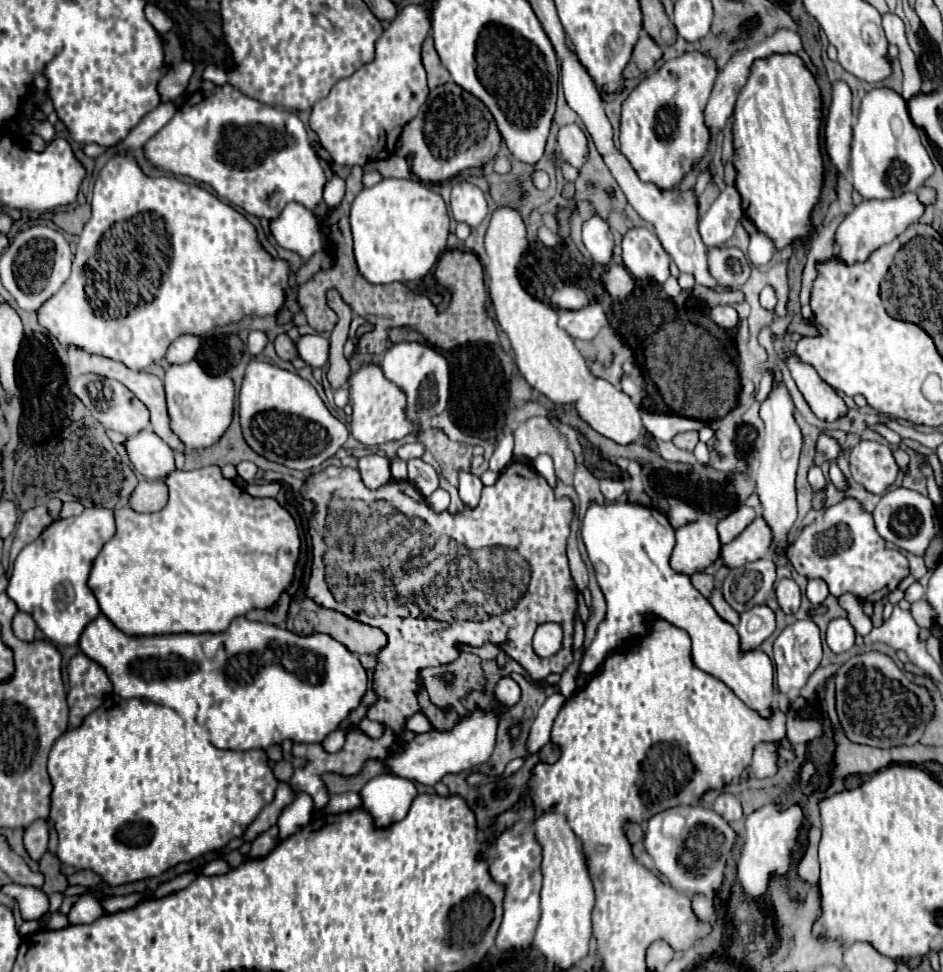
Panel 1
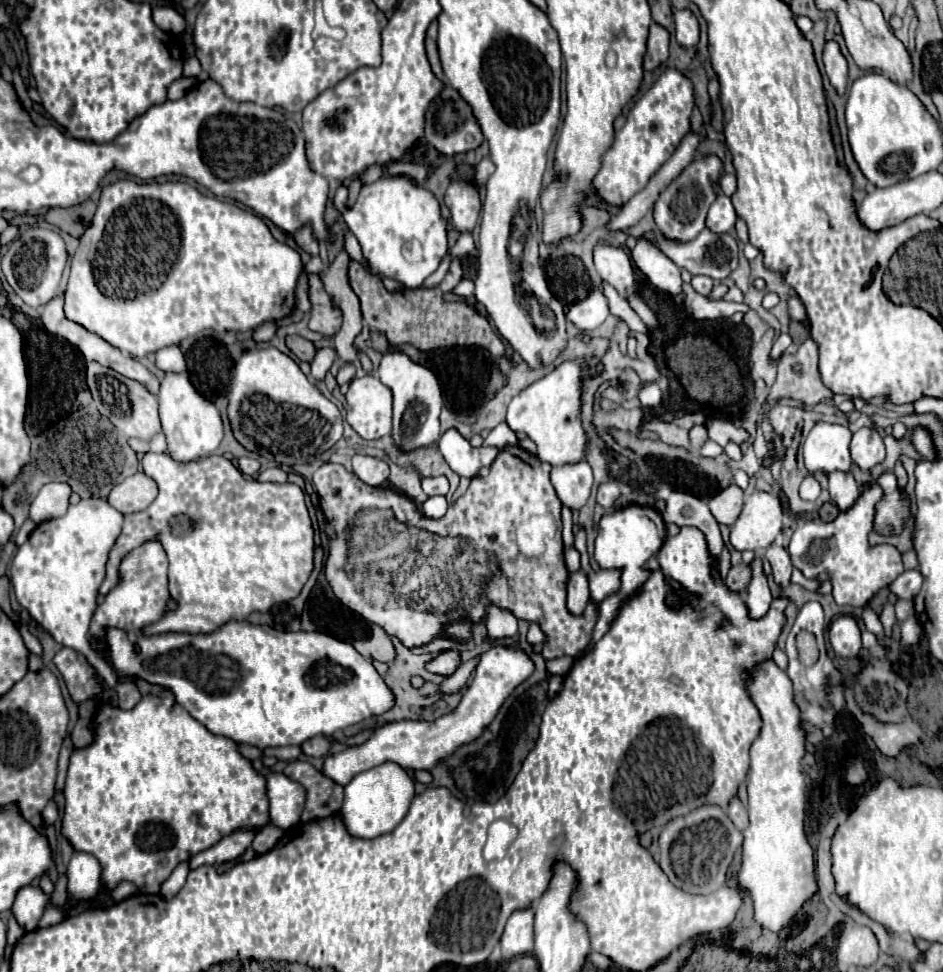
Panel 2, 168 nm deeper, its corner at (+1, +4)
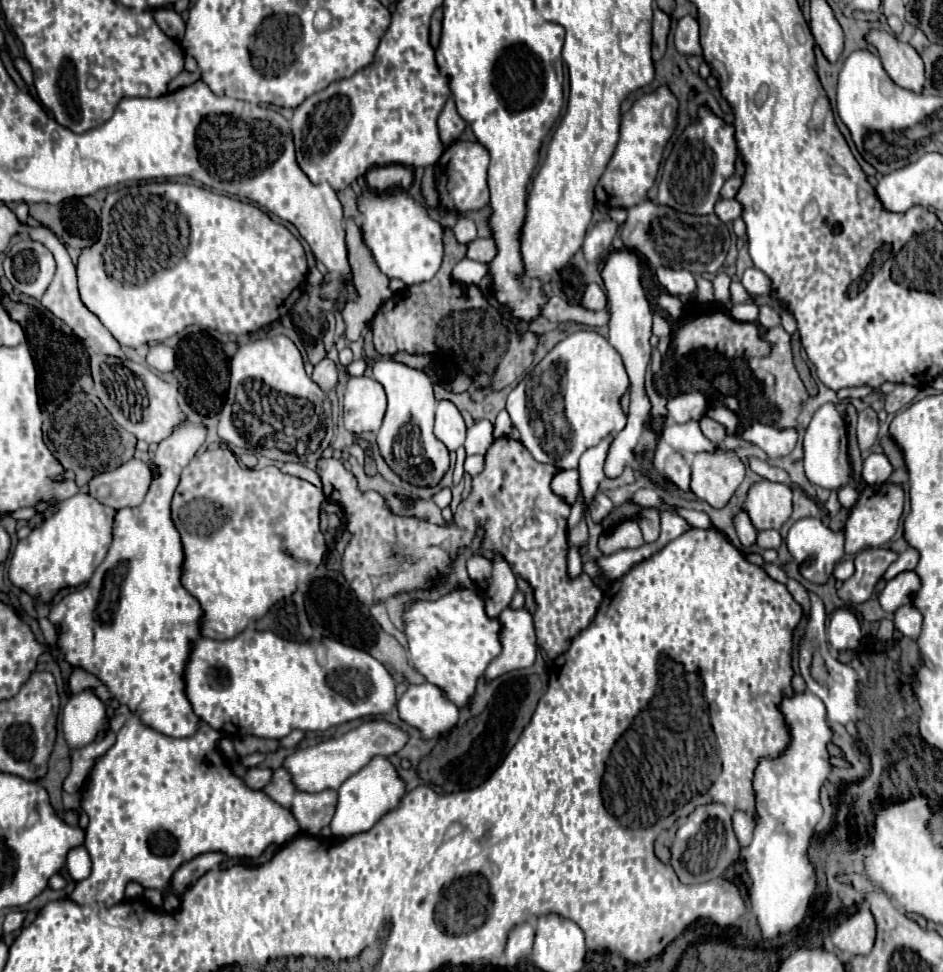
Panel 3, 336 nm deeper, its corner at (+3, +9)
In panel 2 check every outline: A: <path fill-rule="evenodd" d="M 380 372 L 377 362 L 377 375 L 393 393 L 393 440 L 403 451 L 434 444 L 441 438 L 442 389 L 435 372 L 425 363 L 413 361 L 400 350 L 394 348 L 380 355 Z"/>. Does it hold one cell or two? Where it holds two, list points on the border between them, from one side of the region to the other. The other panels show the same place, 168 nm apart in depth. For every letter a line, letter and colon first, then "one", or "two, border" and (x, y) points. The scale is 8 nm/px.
A: one

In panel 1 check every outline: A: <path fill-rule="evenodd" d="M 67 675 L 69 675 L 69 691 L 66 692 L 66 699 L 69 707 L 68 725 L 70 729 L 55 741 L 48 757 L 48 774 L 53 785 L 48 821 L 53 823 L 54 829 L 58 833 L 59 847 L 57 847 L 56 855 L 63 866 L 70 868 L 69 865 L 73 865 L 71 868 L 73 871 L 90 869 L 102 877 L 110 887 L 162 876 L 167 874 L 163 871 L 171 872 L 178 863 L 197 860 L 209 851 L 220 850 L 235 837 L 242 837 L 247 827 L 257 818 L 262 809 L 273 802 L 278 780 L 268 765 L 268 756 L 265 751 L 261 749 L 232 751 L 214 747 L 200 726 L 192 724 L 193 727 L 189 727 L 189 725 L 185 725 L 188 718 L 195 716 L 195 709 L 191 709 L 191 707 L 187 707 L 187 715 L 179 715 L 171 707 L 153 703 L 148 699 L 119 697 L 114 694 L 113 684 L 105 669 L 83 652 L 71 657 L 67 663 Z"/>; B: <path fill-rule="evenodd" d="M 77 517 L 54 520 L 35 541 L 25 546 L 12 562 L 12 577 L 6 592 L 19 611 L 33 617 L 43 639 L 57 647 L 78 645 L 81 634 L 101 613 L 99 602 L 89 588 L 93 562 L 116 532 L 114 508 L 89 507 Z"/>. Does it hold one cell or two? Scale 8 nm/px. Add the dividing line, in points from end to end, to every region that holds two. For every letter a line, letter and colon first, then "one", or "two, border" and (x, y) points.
A: two, border (113, 694), (110, 694), (79, 726), (70, 729)
B: one

